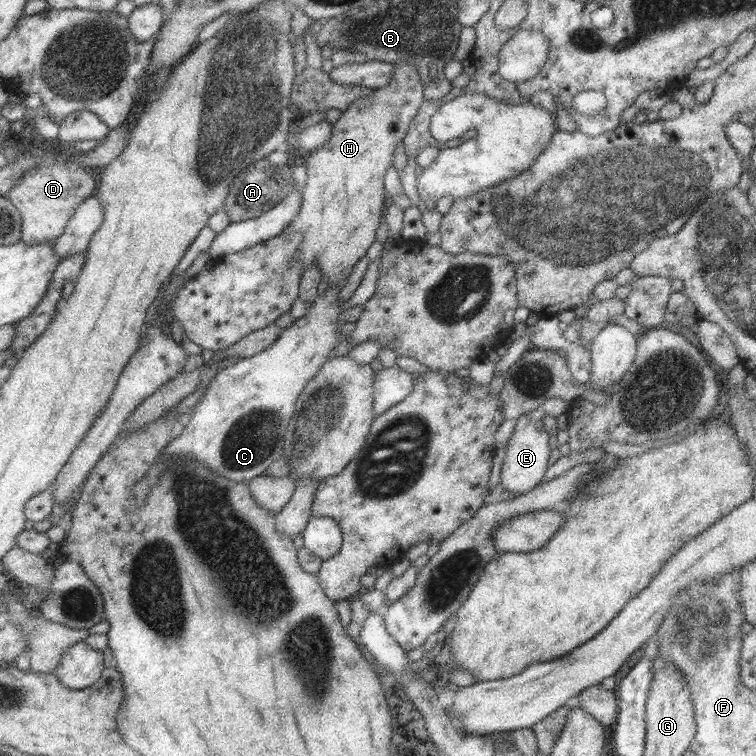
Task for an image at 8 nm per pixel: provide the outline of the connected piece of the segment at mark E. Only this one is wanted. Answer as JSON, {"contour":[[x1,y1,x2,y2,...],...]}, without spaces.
{"contour":[[541,407,534,408,515,419,515,426,509,435,505,446,505,457,500,469,500,484,505,491,512,494,526,493,536,484,541,483,543,473,547,470,547,458,549,458,548,434,543,429,541,419,545,416]]}

